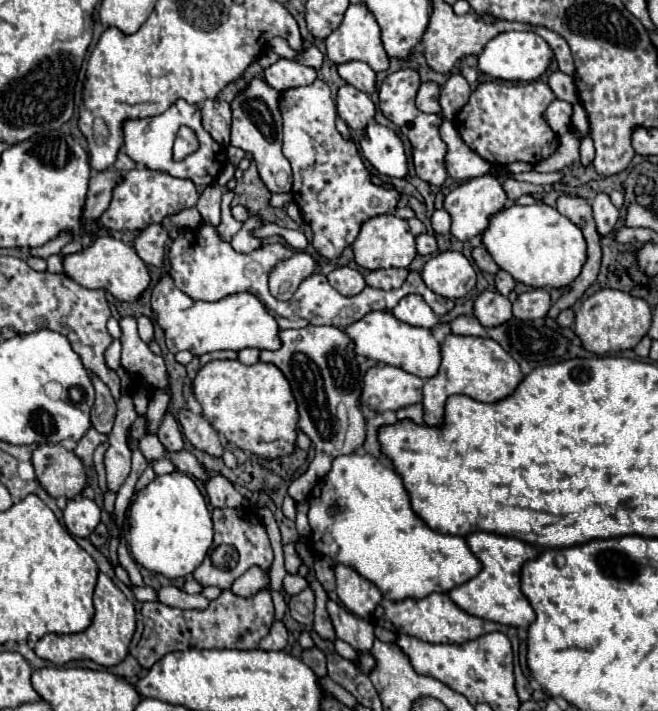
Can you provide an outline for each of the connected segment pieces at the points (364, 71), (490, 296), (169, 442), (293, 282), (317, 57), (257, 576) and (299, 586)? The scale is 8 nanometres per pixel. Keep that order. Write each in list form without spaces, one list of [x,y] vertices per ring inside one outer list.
[[[348,62],[338,66],[338,74],[354,88],[358,88],[360,92],[372,96],[378,88],[376,88],[376,72],[364,64],[364,62]]]
[[[484,290],[474,302],[474,314],[482,326],[500,326],[512,318],[512,304],[506,296]]]
[[[166,412],[160,428],[158,428],[158,438],[162,440],[162,444],[170,450],[170,452],[178,452],[184,446],[182,440],[182,432],[180,432],[180,424],[174,420],[174,416],[170,412]]]
[[[294,252],[294,256],[280,260],[270,272],[270,292],[278,300],[290,300],[298,284],[316,270],[316,262],[306,252]]]
[[[306,46],[304,52],[300,52],[298,56],[300,56],[300,64],[310,66],[310,68],[314,68],[314,70],[320,70],[320,68],[322,68],[324,56],[322,56],[322,52],[320,52],[316,46]]]
[[[250,568],[248,572],[244,572],[240,578],[234,580],[232,584],[232,592],[236,596],[242,596],[242,598],[248,598],[252,594],[256,594],[258,590],[266,588],[268,586],[268,576],[260,570],[260,568]]]
[[[286,574],[286,578],[284,578],[284,590],[286,590],[286,594],[290,594],[290,596],[302,592],[302,590],[308,588],[308,586],[310,586],[308,580],[302,578],[302,576],[298,576],[298,574]]]

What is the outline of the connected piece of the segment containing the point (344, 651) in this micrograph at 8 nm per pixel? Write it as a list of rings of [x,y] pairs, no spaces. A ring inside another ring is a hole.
[[[336,640],[336,652],[338,652],[342,658],[352,660],[352,662],[356,662],[356,658],[358,658],[356,650],[354,650],[350,644],[346,644],[344,640]]]

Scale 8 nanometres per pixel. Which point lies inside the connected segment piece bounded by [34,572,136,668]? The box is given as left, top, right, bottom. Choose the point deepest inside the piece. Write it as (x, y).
(105, 641)

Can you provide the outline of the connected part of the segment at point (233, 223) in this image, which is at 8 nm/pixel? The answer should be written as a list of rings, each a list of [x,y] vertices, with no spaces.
[[[226,192],[226,194],[224,194],[224,200],[222,200],[222,220],[220,220],[220,224],[216,226],[218,236],[220,236],[222,240],[226,240],[226,242],[230,242],[230,240],[238,234],[238,230],[242,228],[242,222],[234,220],[232,214],[230,214],[230,200],[232,200],[232,196],[234,196],[232,192]]]

